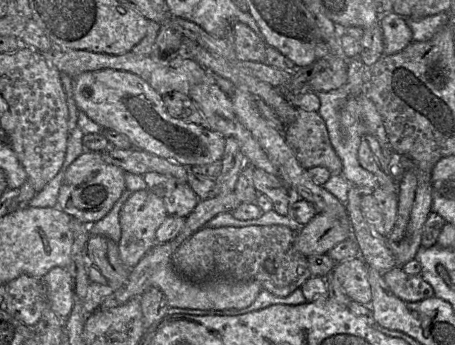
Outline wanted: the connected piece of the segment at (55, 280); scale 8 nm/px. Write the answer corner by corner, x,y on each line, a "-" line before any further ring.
54,267
42,278
47,291
49,308
66,320
73,307
71,276
66,268

